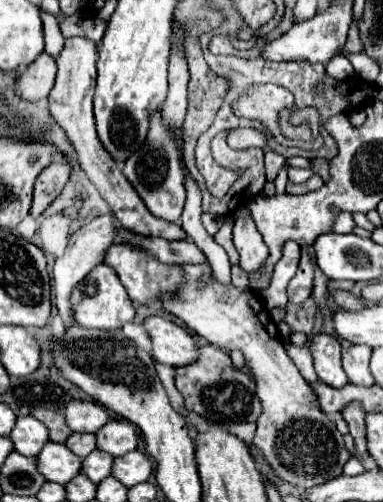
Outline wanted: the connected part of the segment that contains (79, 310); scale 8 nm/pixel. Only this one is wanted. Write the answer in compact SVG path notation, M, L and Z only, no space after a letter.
M98 264L96 266L96 280L82 280L76 290L72 290L70 302L72 302L72 318L76 324L84 328L100 328L100 330L118 330L126 322L134 318L134 306L128 298L128 292L124 286L120 286L116 274L108 270L108 266Z

